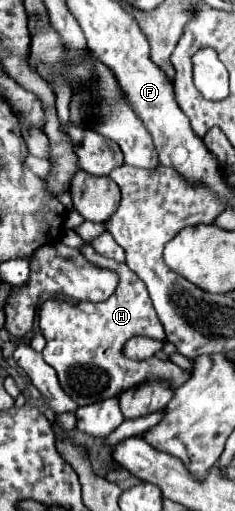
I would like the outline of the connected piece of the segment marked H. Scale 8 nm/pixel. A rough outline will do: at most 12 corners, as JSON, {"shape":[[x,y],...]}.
{"shape":[[126,265],[102,303],[42,303],[42,357],[80,407],[154,379],[192,375],[156,357],[130,361],[134,335],[164,339],[146,285]]}

